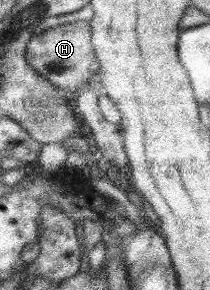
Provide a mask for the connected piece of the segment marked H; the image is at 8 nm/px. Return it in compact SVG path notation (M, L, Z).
M85 20L49 28L32 37L25 46L27 63L39 76L45 78L62 93L72 95L90 82L90 76L98 68L90 46L89 24Z

